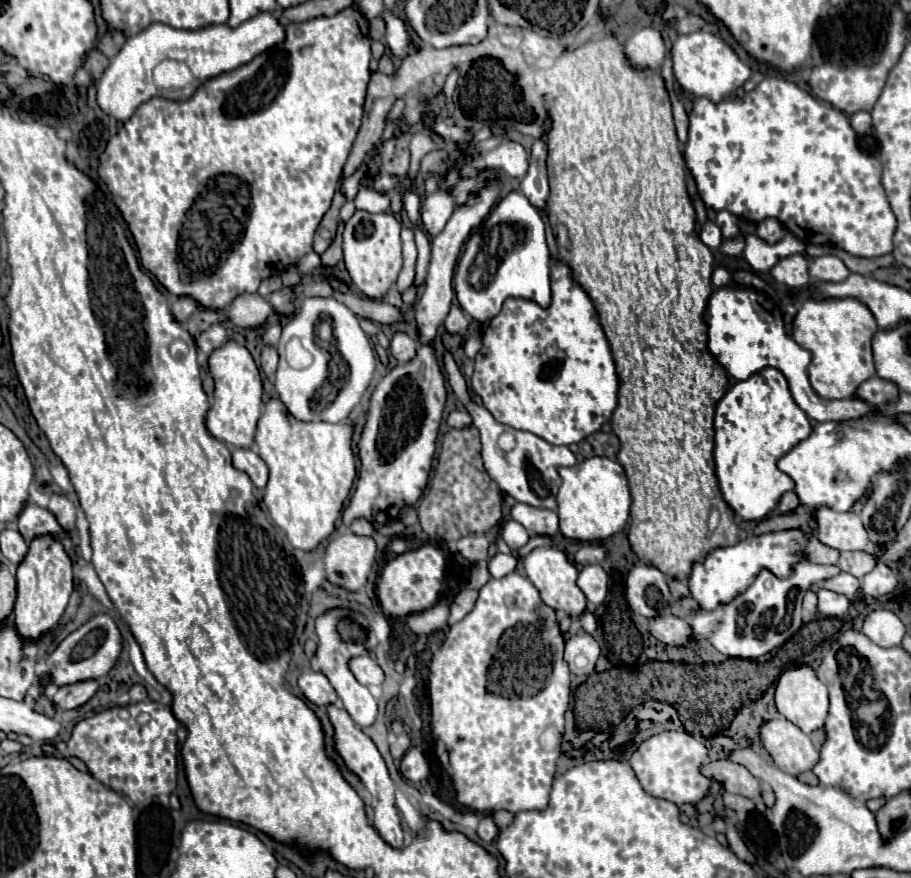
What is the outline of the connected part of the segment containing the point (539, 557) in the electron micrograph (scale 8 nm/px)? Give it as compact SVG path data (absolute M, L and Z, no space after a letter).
M538 547L528 557L524 557L522 563L524 563L524 571L526 571L528 579L538 589L540 599L554 611L564 611L572 619L572 623L576 623L580 619L580 615L586 611L586 599L584 599L584 593L576 587L578 571L576 571L574 563L566 557L566 553L562 553L554 547Z

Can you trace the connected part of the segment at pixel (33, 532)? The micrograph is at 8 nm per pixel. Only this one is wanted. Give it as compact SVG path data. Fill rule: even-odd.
M26 503L18 515L18 531L26 543L30 543L36 535L52 533L58 539L66 537L66 531L56 523L56 517L34 503Z

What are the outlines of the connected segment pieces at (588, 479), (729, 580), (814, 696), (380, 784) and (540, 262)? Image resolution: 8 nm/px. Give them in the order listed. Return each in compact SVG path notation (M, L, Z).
M592 457L574 467L560 467L560 477L562 487L558 491L558 517L560 517L560 533L564 537L582 543L600 543L624 529L629 520L632 499L626 473L618 461L608 457Z
M800 529L748 535L738 545L716 549L706 557L704 563L696 563L688 579L690 593L702 609L716 609L720 603L728 603L736 595L746 591L752 585L752 579L756 579L762 569L768 569L778 579L788 579L794 573L794 565L802 561L802 551L806 543L806 535Z
M802 663L798 667L790 667L776 681L776 707L804 733L812 733L824 725L824 719L828 715L828 689L810 665Z
M328 705L328 715L330 715L330 721L334 725L334 741L336 741L336 749L338 753L342 755L342 759L346 761L348 769L354 771L362 783L366 785L366 789L372 793L372 807L374 807L374 827L376 831L382 835L382 839L386 843L390 843L392 847L400 847L404 841L402 841L402 833L404 833L404 827L402 827L402 821L398 817L398 811L394 807L394 783L388 775L388 769L386 769L386 763L382 759L382 755L378 753L374 741L364 735L356 723L352 721L352 717L346 713L346 709L340 709L336 705Z
M510 191L490 211L484 223L470 235L454 273L454 291L456 291L460 307L476 321L488 321L496 317L506 297L532 299L542 307L550 305L550 251L546 243L544 219L520 191Z

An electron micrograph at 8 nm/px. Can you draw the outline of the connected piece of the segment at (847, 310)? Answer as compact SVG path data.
M808 299L800 307L800 311L794 317L794 327L792 327L792 339L806 351L810 351L812 361L808 367L808 377L810 385L816 391L818 397L822 399L850 399L854 397L856 389L860 383L870 379L876 369L872 361L872 335L876 333L878 325L874 321L874 315L868 311L866 305L862 305L856 299Z

